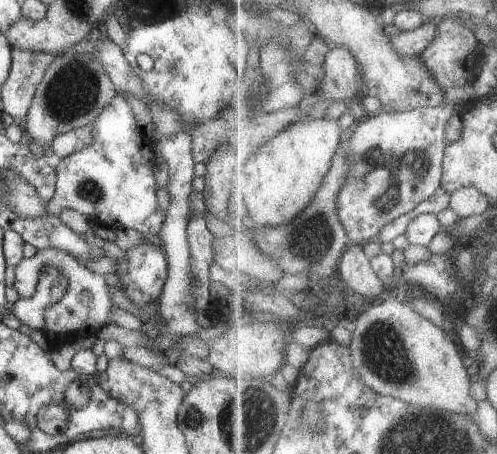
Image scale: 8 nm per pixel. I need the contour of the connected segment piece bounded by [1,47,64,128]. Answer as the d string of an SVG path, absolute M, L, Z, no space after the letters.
M11 47L11 69L2 85L1 98L4 112L12 116L13 124L17 127L24 128L22 122L27 120L38 83L51 62L62 54L62 51L52 54Z

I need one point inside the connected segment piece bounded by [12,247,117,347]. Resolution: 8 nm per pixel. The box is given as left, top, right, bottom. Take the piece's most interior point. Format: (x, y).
(84, 308)

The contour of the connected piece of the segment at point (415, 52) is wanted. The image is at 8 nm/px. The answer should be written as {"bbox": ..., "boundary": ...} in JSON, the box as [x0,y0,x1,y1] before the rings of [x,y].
{"bbox":[392,21,439,57],"boundary":[[[437,21],[425,22],[420,28],[401,31],[392,38],[393,45],[402,57],[420,57],[439,34]]]}

